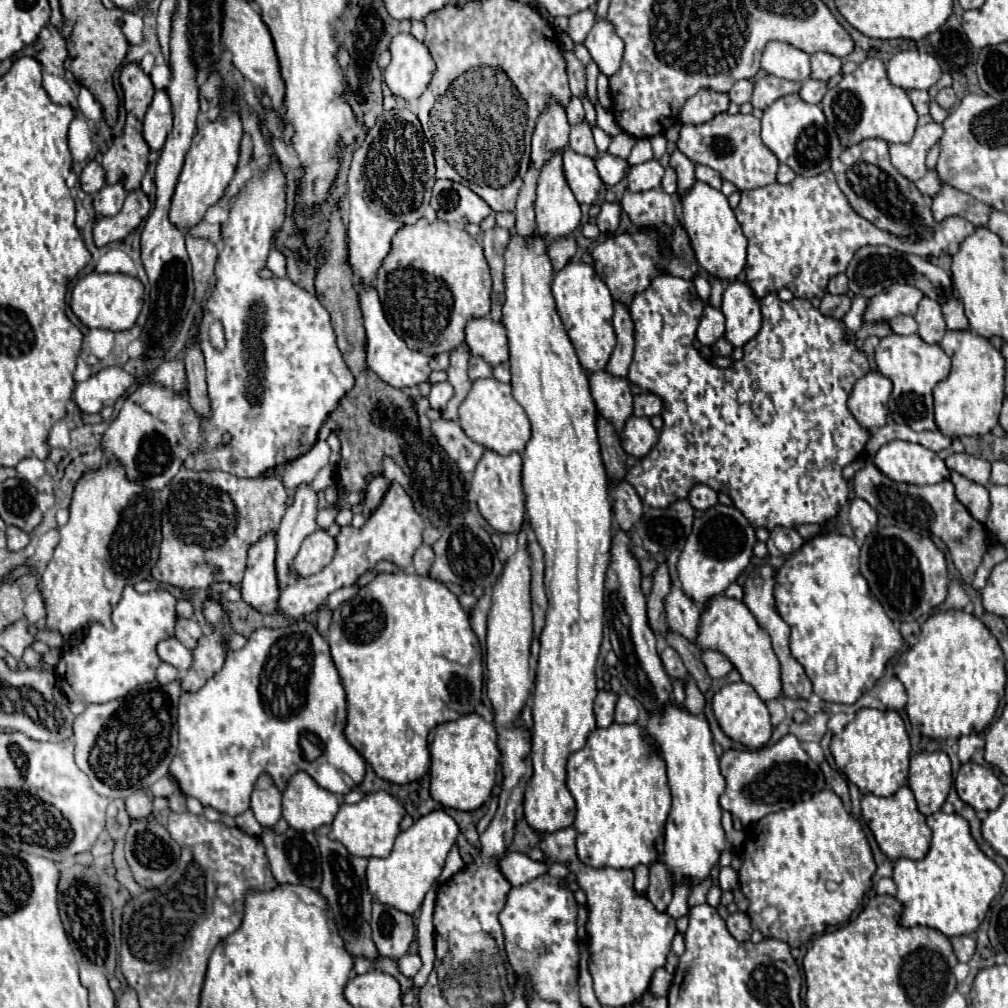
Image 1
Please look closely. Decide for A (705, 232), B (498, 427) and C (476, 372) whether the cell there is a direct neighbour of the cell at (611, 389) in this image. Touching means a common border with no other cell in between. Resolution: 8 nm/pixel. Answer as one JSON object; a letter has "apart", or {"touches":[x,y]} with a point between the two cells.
{"A":"apart","B":"apart","C":"apart"}

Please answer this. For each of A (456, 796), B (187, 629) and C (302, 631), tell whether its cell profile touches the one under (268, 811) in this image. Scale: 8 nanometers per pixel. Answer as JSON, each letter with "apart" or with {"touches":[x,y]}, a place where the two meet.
{"A":"apart","B":"apart","C":{"touches":[257,779]}}

